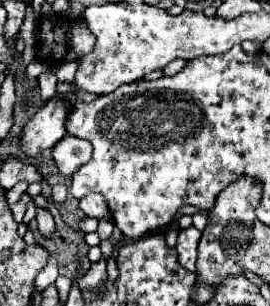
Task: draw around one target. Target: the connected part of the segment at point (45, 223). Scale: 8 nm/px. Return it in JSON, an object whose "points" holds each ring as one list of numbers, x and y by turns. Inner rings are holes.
{"points":[[38,209,36,219,38,219,38,231,42,233,42,237,50,237,54,233,54,229,56,229,52,213,46,211,46,209]]}

